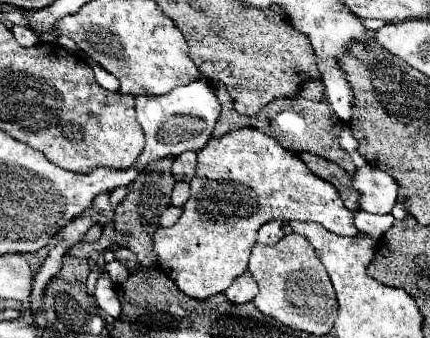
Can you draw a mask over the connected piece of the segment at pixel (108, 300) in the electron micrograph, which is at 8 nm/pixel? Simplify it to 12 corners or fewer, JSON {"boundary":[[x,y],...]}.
{"boundary":[[109,276],[95,286],[95,300],[113,318],[121,315],[121,304]]}

